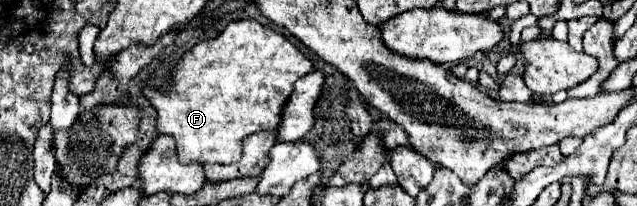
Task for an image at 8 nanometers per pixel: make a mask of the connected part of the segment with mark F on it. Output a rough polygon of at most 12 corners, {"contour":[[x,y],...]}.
{"contour":[[236,20],[144,88],[178,158],[232,164],[312,62]]}

